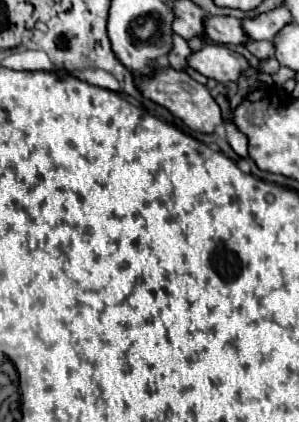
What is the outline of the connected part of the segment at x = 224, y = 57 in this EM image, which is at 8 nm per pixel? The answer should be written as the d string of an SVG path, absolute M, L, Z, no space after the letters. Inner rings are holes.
M205 44L201 52L193 52L189 66L217 82L237 82L243 70L249 70L245 56L219 44Z

